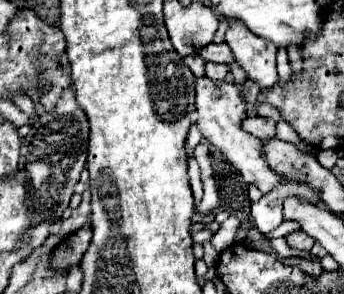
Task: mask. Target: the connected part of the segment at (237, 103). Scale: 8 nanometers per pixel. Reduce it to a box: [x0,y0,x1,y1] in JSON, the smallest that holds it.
[196,77,280,193]

